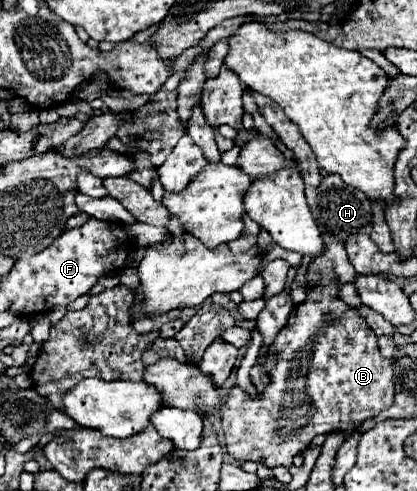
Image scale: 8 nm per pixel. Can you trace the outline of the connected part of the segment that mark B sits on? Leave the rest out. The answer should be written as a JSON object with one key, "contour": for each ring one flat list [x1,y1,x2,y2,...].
{"contour":[[318,222,322,240,326,250,322,256,314,258,306,272,306,284,310,286,306,302,296,306,290,314,288,324,280,330,270,348,272,354,278,354,274,368,268,372,270,384,258,392,258,396,250,396,240,386,230,388,224,404,220,406,220,420,224,430,224,440,228,454,238,462,262,462,268,468,274,466,292,466,292,458,302,454,314,436,328,432,348,432,352,434,366,418,378,416,394,402,394,366,390,360,382,360,378,350,378,340,366,320,358,310,350,306,314,306,320,302,332,302,338,296,338,288,342,284,350,284,356,280,354,266,346,260,344,242,338,242,332,234,326,234,322,222]]}

